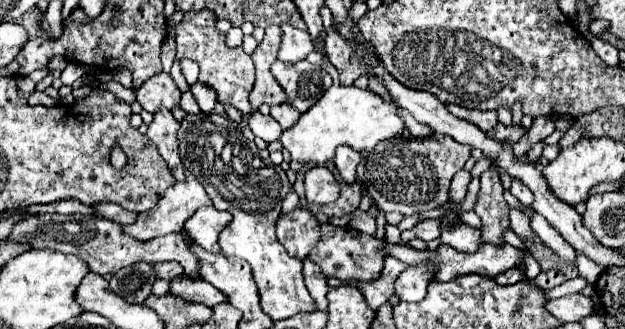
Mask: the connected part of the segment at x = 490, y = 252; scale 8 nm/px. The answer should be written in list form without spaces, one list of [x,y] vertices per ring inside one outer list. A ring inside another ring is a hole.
[[[483,243],[483,247],[479,247],[477,253],[461,253],[461,251],[455,251],[449,245],[439,245],[433,251],[415,251],[415,249],[407,247],[407,245],[389,245],[389,253],[387,255],[393,255],[393,257],[405,261],[407,265],[415,265],[415,263],[433,263],[433,265],[437,265],[435,281],[455,279],[455,277],[459,277],[463,273],[477,273],[477,275],[495,279],[497,275],[501,275],[501,273],[505,273],[509,269],[515,269],[525,261],[525,251],[519,249],[519,247],[513,247],[509,243],[501,243],[501,245]]]

